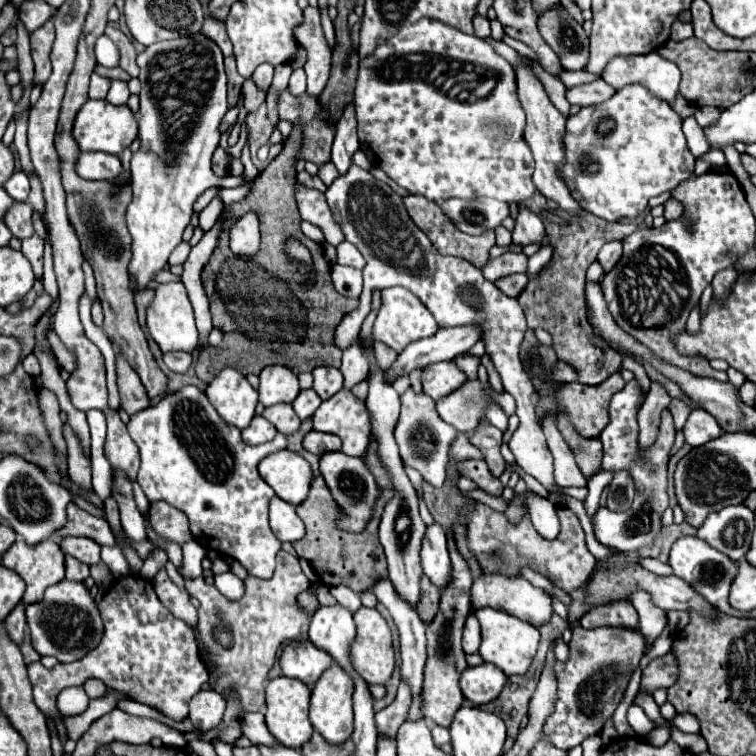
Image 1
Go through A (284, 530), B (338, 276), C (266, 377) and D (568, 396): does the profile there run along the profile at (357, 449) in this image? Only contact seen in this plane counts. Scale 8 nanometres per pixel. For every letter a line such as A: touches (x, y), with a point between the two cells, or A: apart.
A: apart
B: apart
C: apart
D: apart

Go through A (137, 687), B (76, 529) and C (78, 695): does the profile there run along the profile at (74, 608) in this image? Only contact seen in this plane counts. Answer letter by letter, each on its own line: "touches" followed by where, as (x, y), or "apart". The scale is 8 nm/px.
A: touches (96, 645)
B: apart
C: apart

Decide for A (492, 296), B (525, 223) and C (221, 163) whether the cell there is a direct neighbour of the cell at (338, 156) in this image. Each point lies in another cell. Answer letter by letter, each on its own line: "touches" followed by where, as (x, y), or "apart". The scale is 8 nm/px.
A: touches (346, 171)
B: apart
C: apart

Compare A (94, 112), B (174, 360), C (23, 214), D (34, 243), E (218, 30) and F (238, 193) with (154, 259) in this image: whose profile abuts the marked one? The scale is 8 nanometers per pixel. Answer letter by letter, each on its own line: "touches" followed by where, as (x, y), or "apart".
A: touches (138, 125)
B: apart
C: apart
D: apart
E: touches (214, 43)
F: touches (231, 187)

